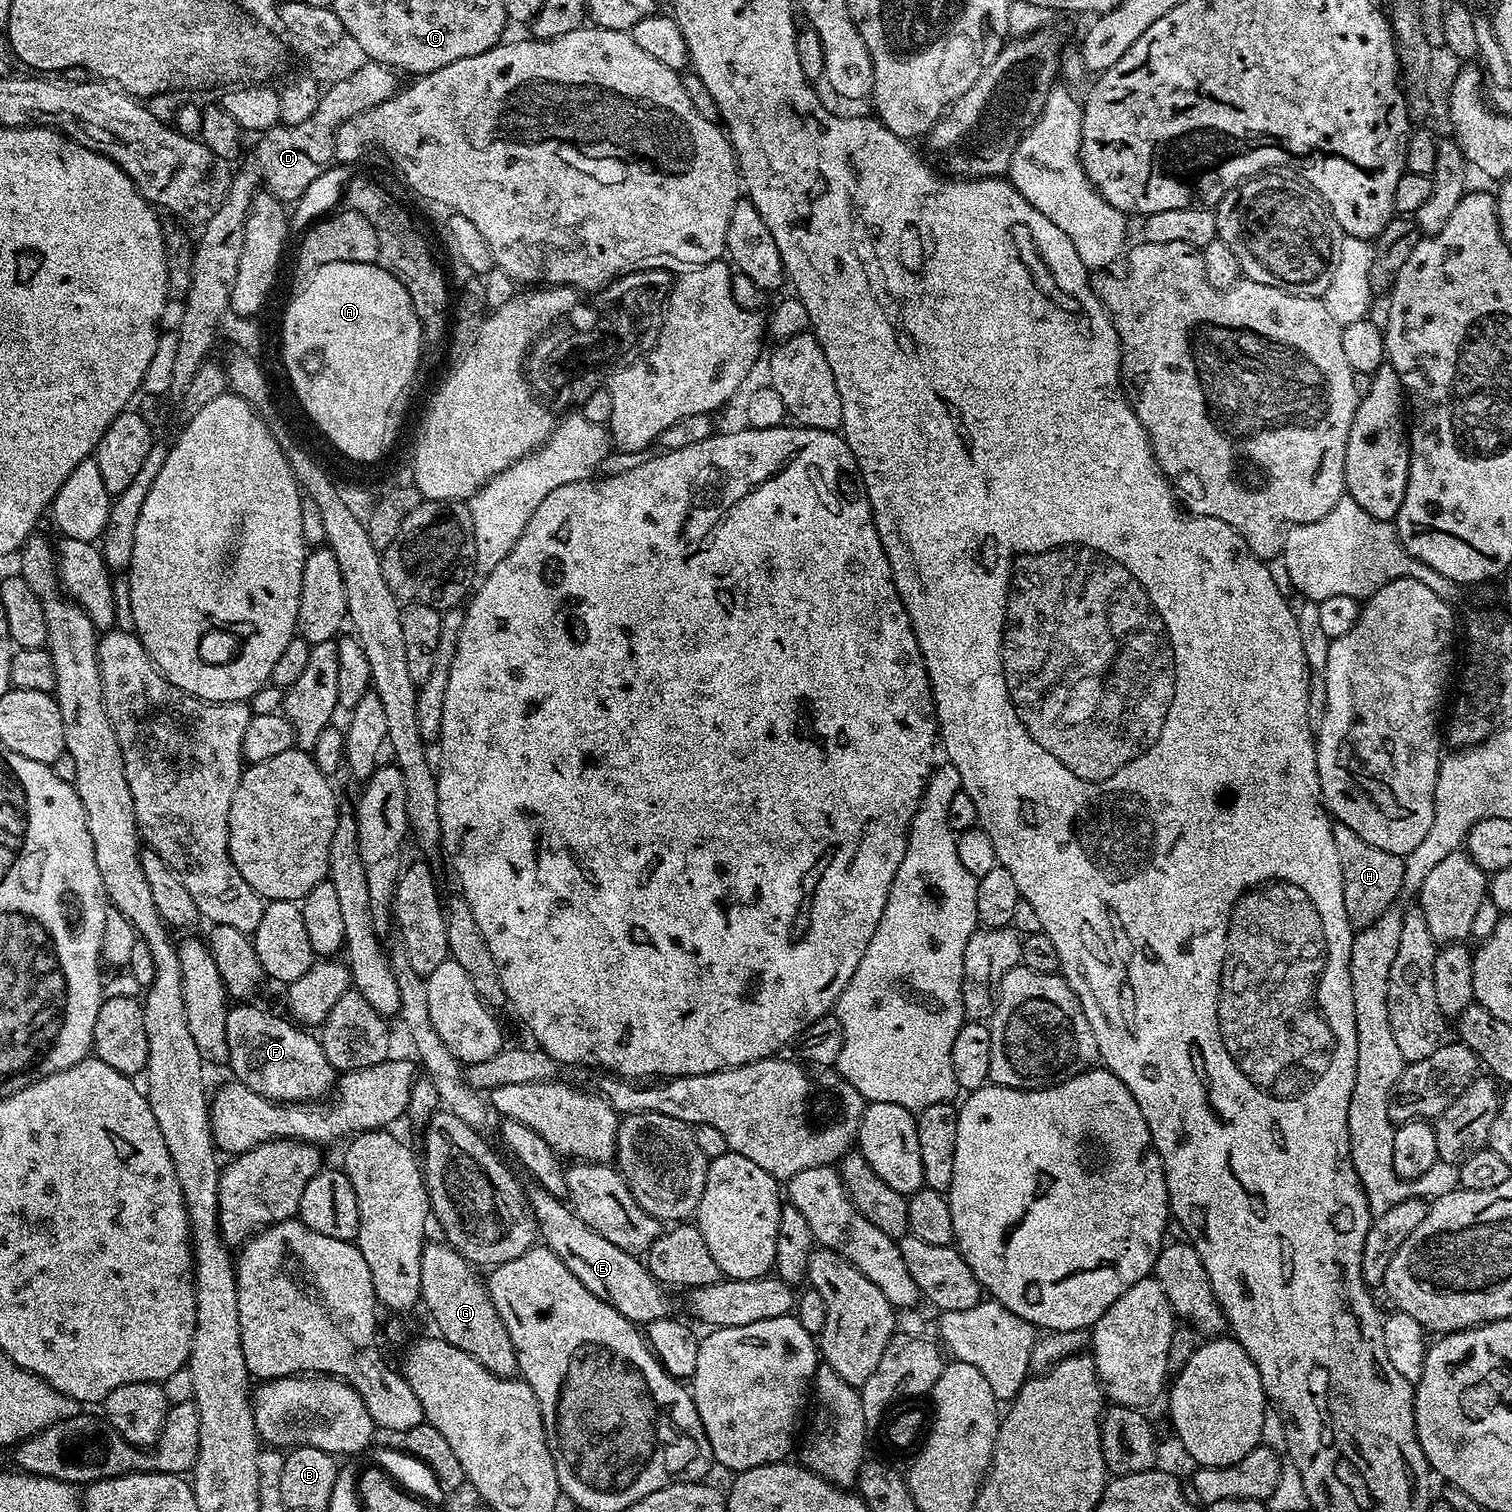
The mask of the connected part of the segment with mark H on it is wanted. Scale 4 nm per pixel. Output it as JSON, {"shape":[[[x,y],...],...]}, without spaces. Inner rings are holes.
{"shape":[[[1333,823],[1334,846],[1338,846],[1338,862],[1342,862],[1342,878],[1344,879],[1344,897],[1346,898],[1346,914],[1353,929],[1369,928],[1384,911],[1397,903],[1396,895],[1401,895],[1404,887],[1404,857],[1395,856],[1386,850],[1378,850],[1378,846],[1370,846],[1370,842],[1358,838],[1354,830],[1345,824]]]}

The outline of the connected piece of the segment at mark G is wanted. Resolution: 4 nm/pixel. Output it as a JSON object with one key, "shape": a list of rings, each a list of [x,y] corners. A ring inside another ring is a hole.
{"shape":[[[425,1243],[422,1250],[422,1282],[420,1299],[422,1308],[432,1315],[436,1323],[435,1331],[450,1346],[466,1350],[474,1362],[486,1366],[490,1374],[501,1376],[506,1380],[513,1379],[519,1373],[518,1358],[514,1342],[510,1342],[510,1330],[502,1322],[498,1310],[488,1293],[488,1285],[479,1276],[477,1269],[469,1264],[468,1259],[457,1252],[451,1244]]]}

